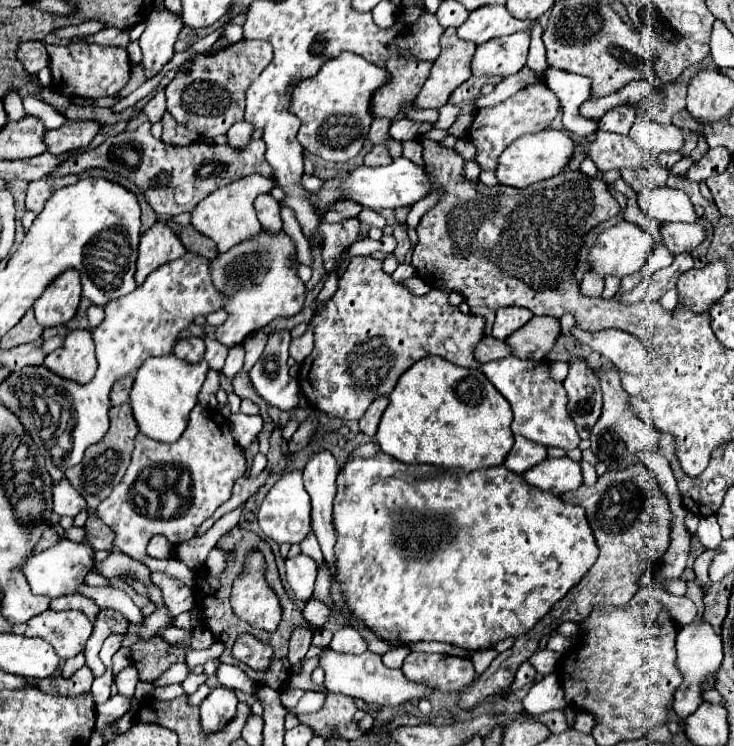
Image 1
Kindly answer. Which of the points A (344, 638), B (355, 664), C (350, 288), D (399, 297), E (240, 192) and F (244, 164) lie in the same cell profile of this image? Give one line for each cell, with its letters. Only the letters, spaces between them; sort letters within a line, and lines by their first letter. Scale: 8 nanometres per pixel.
A
B
C D
E
F

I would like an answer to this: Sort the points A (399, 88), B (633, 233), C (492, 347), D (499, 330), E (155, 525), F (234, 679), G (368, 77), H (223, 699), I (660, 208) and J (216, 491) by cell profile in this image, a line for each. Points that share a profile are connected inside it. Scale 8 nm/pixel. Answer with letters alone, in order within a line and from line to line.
A
B
C
D
E J
F
G
H
I

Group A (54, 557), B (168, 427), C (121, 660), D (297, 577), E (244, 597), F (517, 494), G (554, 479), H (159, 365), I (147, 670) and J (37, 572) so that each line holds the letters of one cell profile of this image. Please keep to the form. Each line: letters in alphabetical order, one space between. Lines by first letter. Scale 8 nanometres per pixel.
A J
B H
C
D
E
F
G
I

